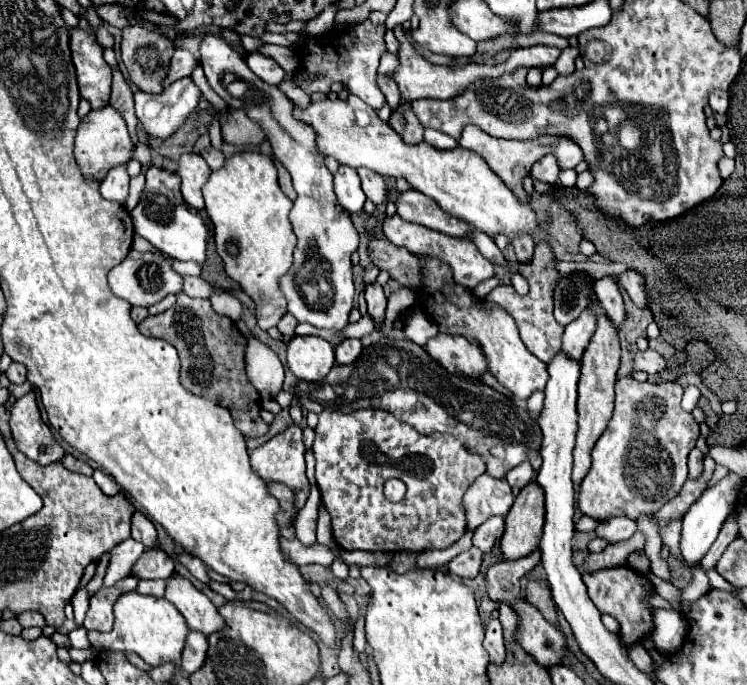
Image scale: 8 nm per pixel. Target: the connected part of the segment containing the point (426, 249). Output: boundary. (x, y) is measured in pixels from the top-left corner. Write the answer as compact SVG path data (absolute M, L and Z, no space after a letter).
M394 215L392 219L384 219L382 229L384 229L386 239L392 241L396 247L404 247L404 249L408 249L410 253L414 253L418 257L436 257L436 259L448 263L452 273L454 273L454 281L458 285L466 287L466 289L474 289L478 283L482 283L482 281L486 281L486 279L490 279L494 275L494 265L480 255L480 251L474 247L474 243L468 237L458 239L458 237L440 233L440 231L428 229L424 225L404 221L398 215Z

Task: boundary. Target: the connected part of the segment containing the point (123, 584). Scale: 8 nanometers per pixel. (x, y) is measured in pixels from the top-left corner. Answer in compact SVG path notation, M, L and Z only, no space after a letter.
M124 577L120 579L114 587L102 587L92 599L90 599L90 609L84 619L84 627L88 631L110 631L114 617L112 617L112 605L114 601L126 593L136 589L138 579L136 577Z

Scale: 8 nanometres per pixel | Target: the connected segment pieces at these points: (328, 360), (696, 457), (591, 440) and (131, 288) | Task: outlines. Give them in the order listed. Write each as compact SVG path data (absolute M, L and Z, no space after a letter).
M314 335L294 337L288 343L288 367L304 381L322 381L334 367L334 347Z
M694 447L688 455L688 471L690 471L692 479L696 479L702 473L702 459L704 459L702 451L698 447Z
M604 313L598 315L598 327L596 333L590 339L590 345L586 347L582 359L580 359L580 381L578 381L578 433L576 433L576 445L574 445L574 469L572 469L572 483L580 485L580 481L586 477L590 469L590 451L598 437L604 433L612 409L614 409L614 383L616 383L616 371L620 367L620 341L618 331L608 321Z
M130 249L128 257L108 273L110 289L116 297L128 301L134 307L152 307L162 301L168 293L178 293L182 289L182 275L178 275L162 255L140 253Z

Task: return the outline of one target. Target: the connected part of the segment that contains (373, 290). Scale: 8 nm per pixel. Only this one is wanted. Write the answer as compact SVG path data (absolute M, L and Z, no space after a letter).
M368 283L366 285L366 303L368 303L368 313L374 317L376 325L384 319L384 309L386 309L386 295L380 283Z

